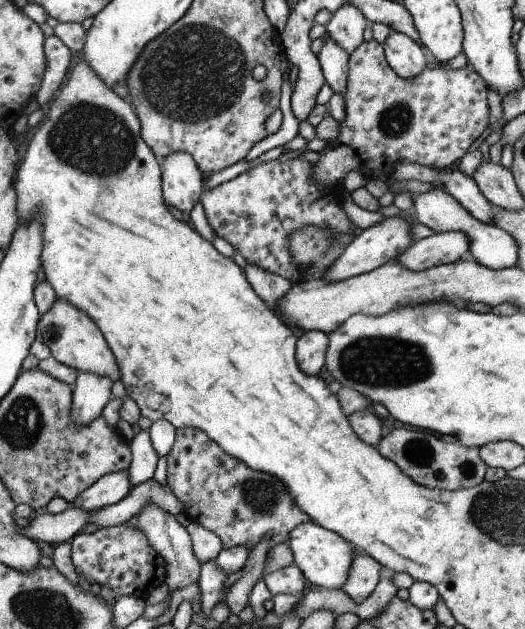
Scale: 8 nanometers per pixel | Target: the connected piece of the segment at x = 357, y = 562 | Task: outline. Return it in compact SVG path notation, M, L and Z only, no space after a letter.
M357 551L342 589L356 603L364 602L380 582L382 565L370 555Z

